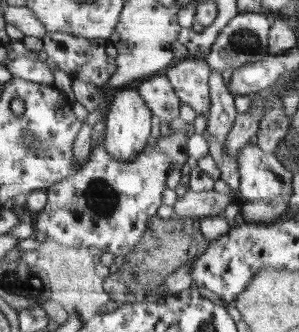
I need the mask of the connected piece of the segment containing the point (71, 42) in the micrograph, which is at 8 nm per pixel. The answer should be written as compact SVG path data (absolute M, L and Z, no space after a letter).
M47 31L42 42L44 44L42 55L52 59L57 66L60 66L61 70L64 70L68 76L72 77L74 82L83 80L103 87L108 84L108 81L118 70L118 62L106 55L108 41L99 38L79 37L70 33Z

